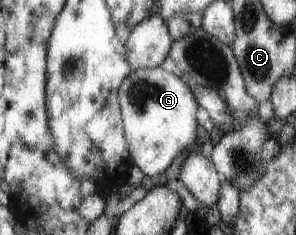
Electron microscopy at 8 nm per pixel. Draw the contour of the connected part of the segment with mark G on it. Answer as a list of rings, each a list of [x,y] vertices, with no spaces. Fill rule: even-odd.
[[[167,65],[131,69],[118,88],[119,110],[123,136],[128,144],[132,165],[143,175],[154,176],[170,165],[172,160],[193,143],[196,107],[192,87]]]

